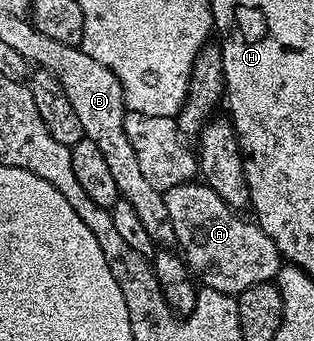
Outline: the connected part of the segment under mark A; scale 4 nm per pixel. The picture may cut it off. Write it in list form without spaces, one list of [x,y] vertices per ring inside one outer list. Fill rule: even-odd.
[[[187,181],[184,185],[170,187],[170,191],[164,194],[164,198],[170,214],[170,224],[174,227],[179,252],[191,269],[193,278],[204,289],[238,295],[246,291],[246,287],[254,287],[263,281],[275,282],[277,280],[276,276],[280,273],[282,258],[278,247],[274,247],[274,239],[270,239],[270,235],[266,235],[266,231],[262,231],[255,220],[248,218],[247,221],[244,215],[231,209],[226,203],[222,203],[222,199],[209,185]]]

